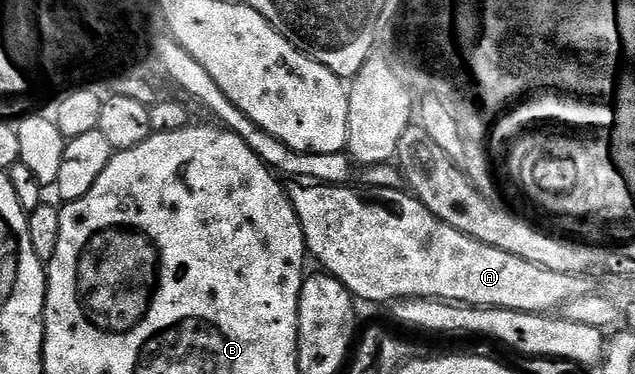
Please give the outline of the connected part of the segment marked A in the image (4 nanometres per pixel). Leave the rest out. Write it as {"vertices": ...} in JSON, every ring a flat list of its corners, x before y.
{"vertices":[[292,182,286,191,302,226,307,251,316,255,323,271,347,286,353,297,388,306,397,300,439,300,471,304,473,308,505,308,519,312,551,313,568,300,593,291,589,277,557,274,546,266,526,262,506,250,478,242,454,226,446,226,415,196,400,188,377,188,359,192,353,186]]}

